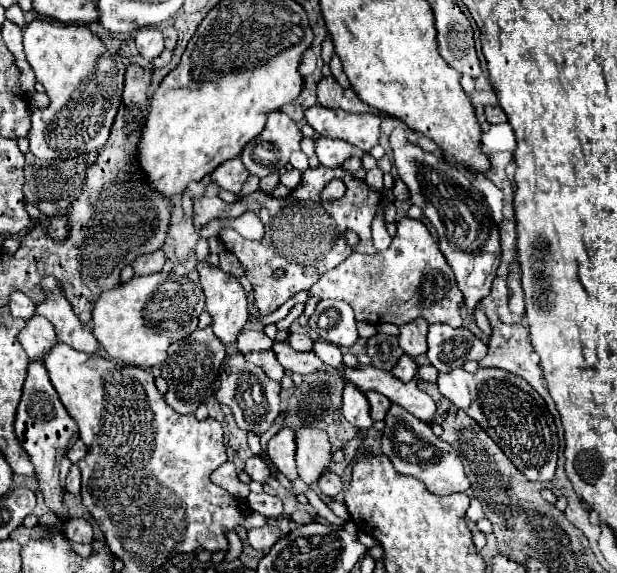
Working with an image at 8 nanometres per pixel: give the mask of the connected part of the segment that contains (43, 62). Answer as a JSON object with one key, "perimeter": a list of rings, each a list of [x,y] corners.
{"perimeter":[[[34,19],[26,25],[22,43],[26,61],[36,73],[36,81],[44,83],[50,97],[46,109],[30,109],[32,155],[42,161],[72,159],[104,147],[122,101],[124,61],[110,55],[102,39],[86,25],[62,25]]]}

